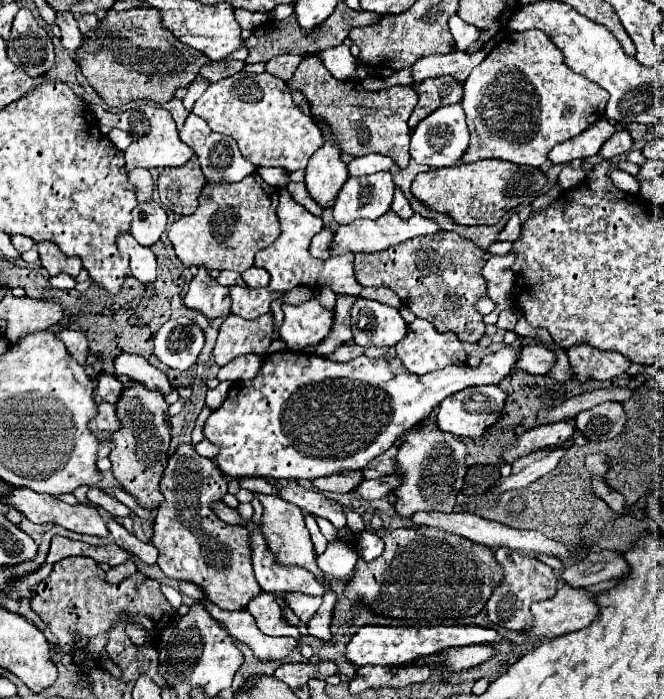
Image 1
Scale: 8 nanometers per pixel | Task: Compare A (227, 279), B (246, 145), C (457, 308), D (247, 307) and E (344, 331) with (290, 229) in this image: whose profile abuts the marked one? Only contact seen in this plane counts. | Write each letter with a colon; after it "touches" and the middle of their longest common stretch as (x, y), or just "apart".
A: apart
B: apart
C: touches (353, 273)
D: touches (276, 290)
E: touches (347, 294)

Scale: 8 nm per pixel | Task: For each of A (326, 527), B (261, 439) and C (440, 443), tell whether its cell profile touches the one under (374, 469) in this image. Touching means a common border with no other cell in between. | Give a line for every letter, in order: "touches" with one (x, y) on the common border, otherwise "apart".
A: apart
B: touches (376, 457)
C: touches (394, 459)

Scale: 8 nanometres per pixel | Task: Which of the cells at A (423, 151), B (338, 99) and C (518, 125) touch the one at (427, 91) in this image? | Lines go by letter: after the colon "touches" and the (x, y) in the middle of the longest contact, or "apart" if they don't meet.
A: touches (418, 122)
B: touches (413, 109)
C: touches (462, 94)

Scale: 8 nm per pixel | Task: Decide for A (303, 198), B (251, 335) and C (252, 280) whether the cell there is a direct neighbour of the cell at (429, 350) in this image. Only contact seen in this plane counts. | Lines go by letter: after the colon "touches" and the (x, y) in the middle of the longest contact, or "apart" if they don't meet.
A: apart
B: apart
C: apart

